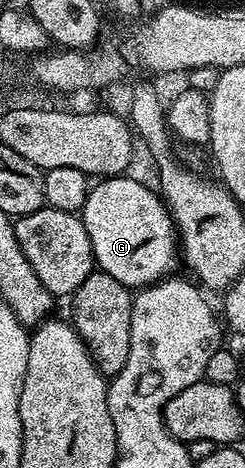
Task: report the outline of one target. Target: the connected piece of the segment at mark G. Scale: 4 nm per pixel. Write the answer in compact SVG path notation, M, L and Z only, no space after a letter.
M129 175L119 177L106 177L97 180L88 190L88 198L82 210L82 220L86 231L90 235L92 256L99 272L114 275L118 283L127 289L139 291L146 285L155 285L156 282L165 280L168 273L178 265L178 238L176 224L173 223L164 198L151 184L143 185Z

